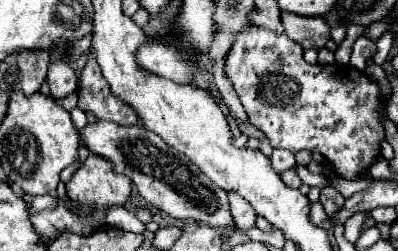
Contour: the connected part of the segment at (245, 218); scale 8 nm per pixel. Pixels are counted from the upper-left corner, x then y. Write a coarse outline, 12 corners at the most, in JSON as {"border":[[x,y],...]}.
{"border":[[230,194],[230,210],[236,226],[252,228],[256,212],[238,194]]}

